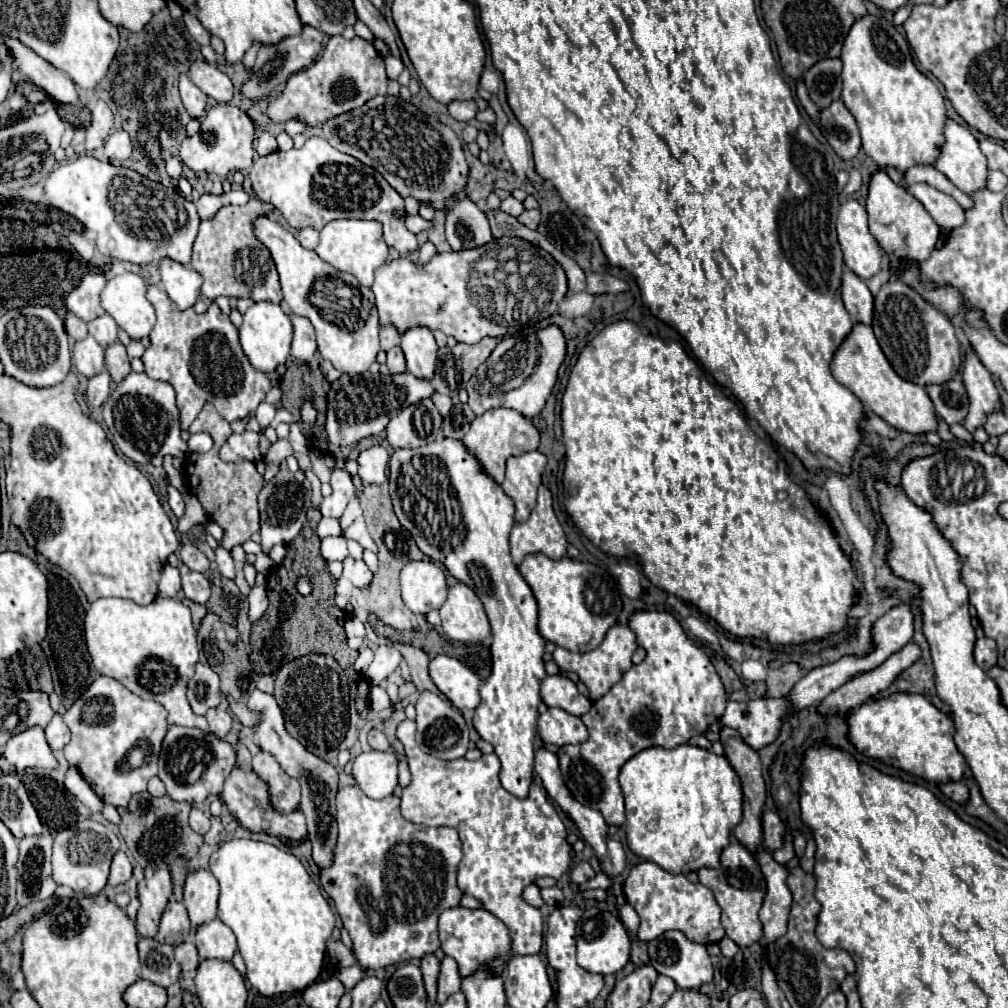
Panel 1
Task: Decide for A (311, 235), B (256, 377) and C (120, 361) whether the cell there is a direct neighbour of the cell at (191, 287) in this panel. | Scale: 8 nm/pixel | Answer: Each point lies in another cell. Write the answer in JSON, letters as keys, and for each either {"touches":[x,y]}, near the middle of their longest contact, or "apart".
{"A":"apart","B":{"touches":[173,301]},"C":"apart"}

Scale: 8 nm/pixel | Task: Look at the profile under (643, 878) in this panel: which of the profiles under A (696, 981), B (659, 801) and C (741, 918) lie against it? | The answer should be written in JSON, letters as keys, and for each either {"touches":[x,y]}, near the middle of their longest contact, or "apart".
{"A":{"touches":[679,932]},"B":{"touches":[664,868]},"C":{"touches":[718,905]}}

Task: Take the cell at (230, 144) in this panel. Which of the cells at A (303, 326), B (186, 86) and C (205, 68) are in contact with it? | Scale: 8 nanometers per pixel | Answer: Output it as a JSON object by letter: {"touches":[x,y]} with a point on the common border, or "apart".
{"A":"apart","B":{"touches":[205,111]},"C":{"touches":[220,102]}}

